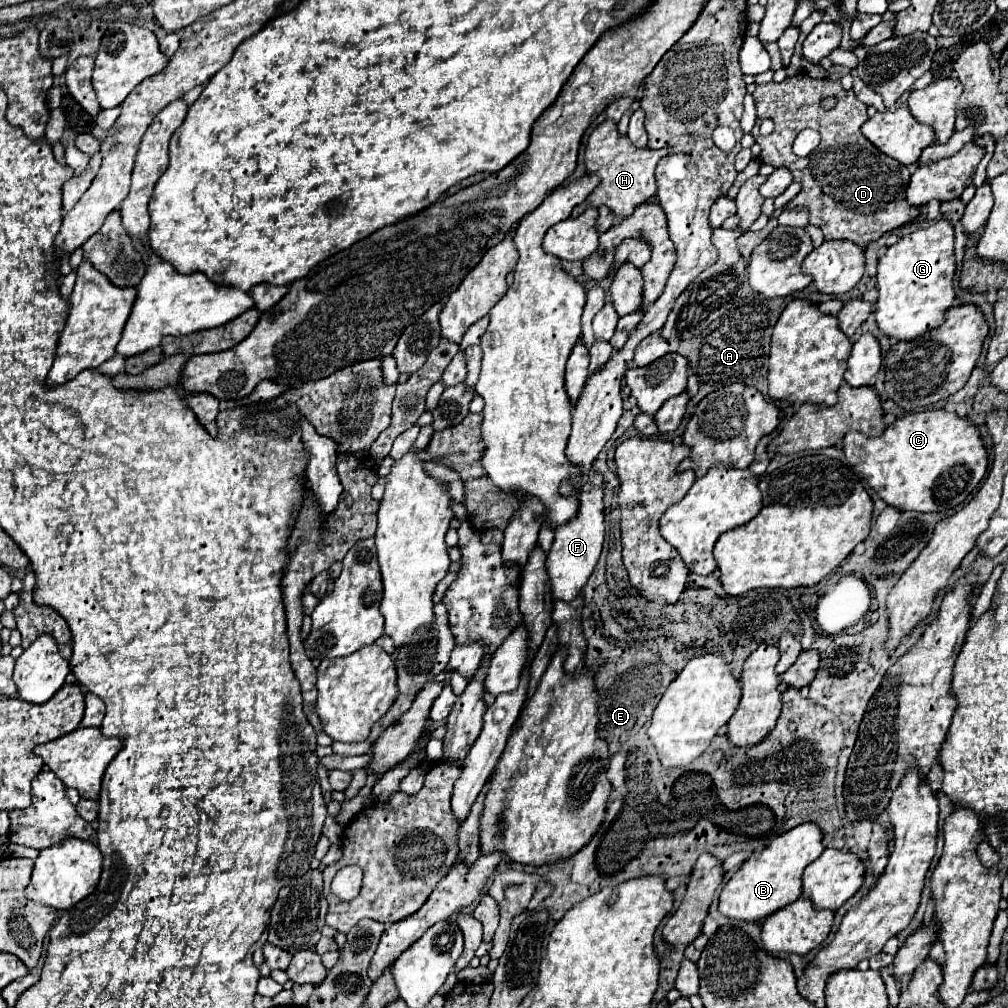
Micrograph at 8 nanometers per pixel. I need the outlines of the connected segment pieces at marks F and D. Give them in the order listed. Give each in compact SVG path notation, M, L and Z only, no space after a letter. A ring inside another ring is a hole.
M596 475L594 487L582 493L582 507L578 511L578 519L574 523L566 523L566 527L558 527L552 549L546 555L546 573L552 585L554 601L572 601L580 595L588 577L592 575L602 543L604 543L604 505L602 505L602 475Z
M794 75L784 79L782 83L766 83L766 85L758 85L754 91L754 101L756 101L756 125L752 129L752 137L756 139L756 143L762 147L758 161L764 165L774 165L774 167L788 167L792 171L792 177L796 183L802 185L800 193L784 207L788 211L804 207L808 211L808 219L812 225L820 227L824 233L826 241L832 239L846 239L852 241L860 247L866 247L868 243L880 239L884 233L912 221L918 217L918 209L906 203L904 191L906 191L906 183L910 181L910 171L908 167L904 167L902 163L890 159L888 155L880 153L862 133L860 127L868 121L866 115L866 105L862 101L856 99L854 91L846 91L842 89L840 81L832 81L832 79L812 79L808 75ZM824 97L836 97L836 107L834 109L824 109L822 107L822 99ZM770 117L776 127L768 137L760 137L758 133L758 125L762 123L762 119ZM802 129L816 129L822 137L820 145L806 157L796 157L792 151L792 143L796 139L796 135Z

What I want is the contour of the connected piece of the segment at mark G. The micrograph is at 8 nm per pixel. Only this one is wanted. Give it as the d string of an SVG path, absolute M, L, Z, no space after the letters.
M944 219L936 221L932 227L918 229L888 247L878 261L876 275L878 301L874 303L874 315L878 329L888 335L890 341L912 341L938 327L944 319L944 311L954 303L954 269L954 231Z

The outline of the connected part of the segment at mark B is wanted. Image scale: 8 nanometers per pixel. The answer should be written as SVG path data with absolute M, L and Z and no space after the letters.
M802 823L792 831L774 837L768 847L764 847L760 853L752 853L728 879L718 899L718 911L730 919L762 921L774 911L790 905L790 901L796 901L802 895L804 867L818 859L822 851L822 831L814 823Z

